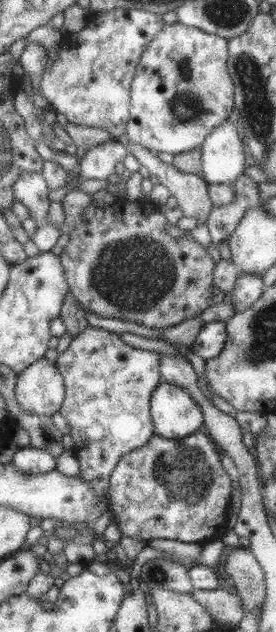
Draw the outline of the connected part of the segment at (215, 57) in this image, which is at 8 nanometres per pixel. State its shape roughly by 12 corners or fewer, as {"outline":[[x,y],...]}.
{"outline":[[181,22],[140,55],[126,138],[177,155],[234,117],[228,39]]}

